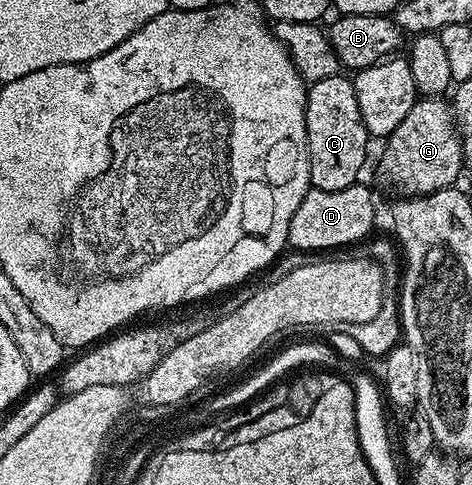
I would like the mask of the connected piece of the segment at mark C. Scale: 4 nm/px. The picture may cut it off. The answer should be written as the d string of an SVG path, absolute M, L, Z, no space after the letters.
M340 72L333 76L325 76L325 80L317 80L307 86L307 151L309 152L309 168L311 184L316 190L337 192L341 188L349 188L360 181L359 173L367 162L367 142L369 135L357 106L357 92L354 81L346 73Z

